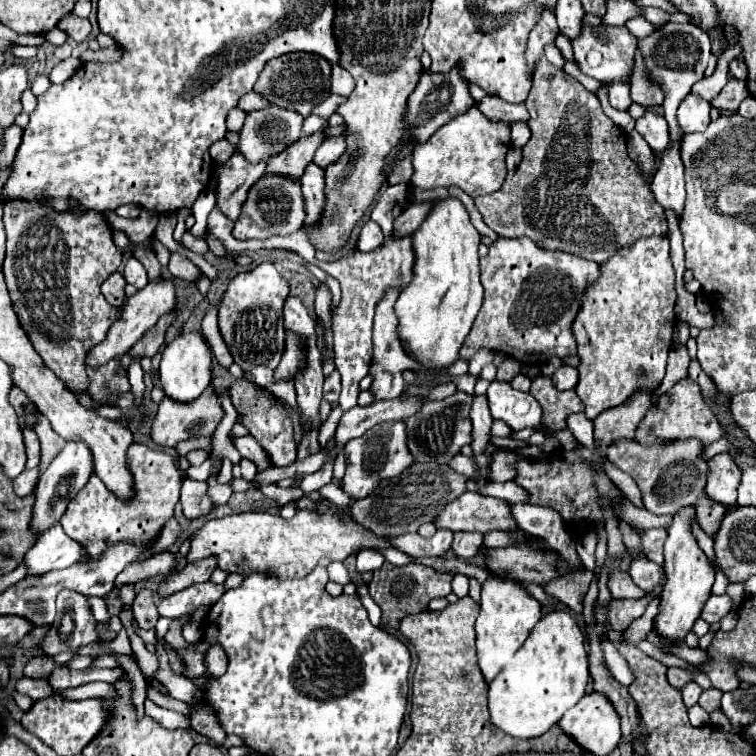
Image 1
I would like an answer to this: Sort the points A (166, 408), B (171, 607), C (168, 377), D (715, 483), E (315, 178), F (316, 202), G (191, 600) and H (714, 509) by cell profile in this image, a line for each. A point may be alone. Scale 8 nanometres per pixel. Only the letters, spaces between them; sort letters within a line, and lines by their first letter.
A
B G
C
D
E F
H

